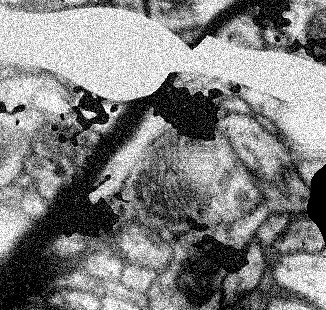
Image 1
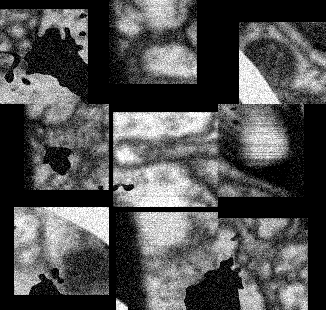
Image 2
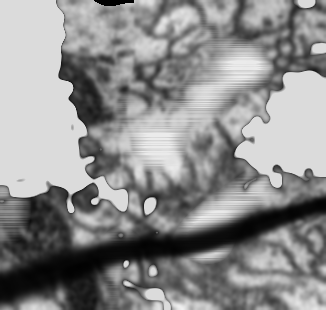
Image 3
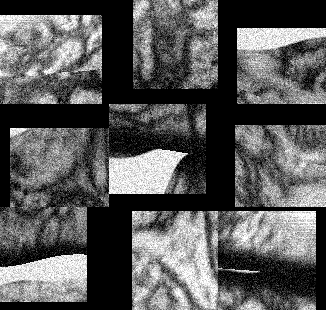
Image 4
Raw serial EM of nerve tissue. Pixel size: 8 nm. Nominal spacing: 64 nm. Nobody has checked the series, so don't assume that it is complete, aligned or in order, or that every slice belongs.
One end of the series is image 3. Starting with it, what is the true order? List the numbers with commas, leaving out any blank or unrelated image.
3, 2, 4, 1

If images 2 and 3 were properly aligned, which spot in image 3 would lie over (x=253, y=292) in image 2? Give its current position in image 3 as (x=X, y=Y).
(x=311, y=251)

